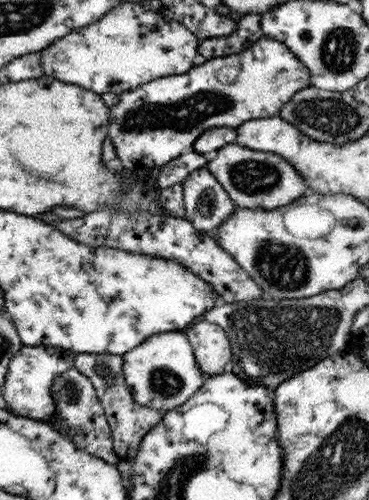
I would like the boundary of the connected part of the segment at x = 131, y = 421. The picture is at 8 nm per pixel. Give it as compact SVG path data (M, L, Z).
M80 353L73 358L73 367L91 383L98 403L104 410L104 417L110 429L112 449L120 460L132 460L138 452L138 446L145 432L156 426L162 414L134 402L130 388L124 383L122 361L117 355Z

